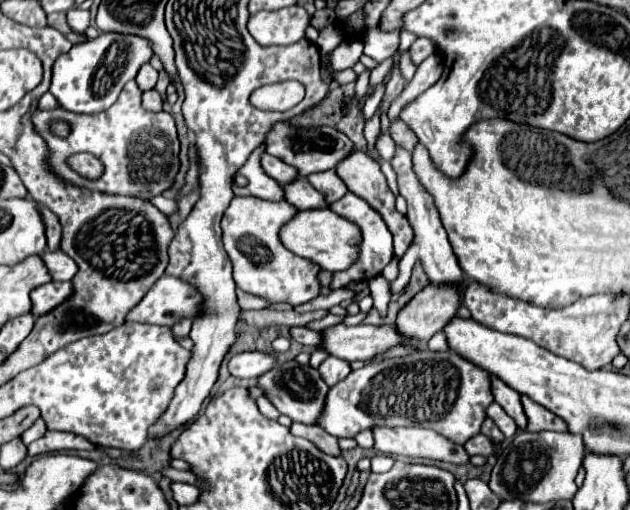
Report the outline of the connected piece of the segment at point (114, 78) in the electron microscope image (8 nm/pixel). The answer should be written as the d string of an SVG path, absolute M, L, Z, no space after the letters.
M100 33L96 39L86 39L62 53L52 67L50 93L56 101L74 113L102 113L120 95L122 87L132 81L144 63L154 57L152 43L140 35Z

